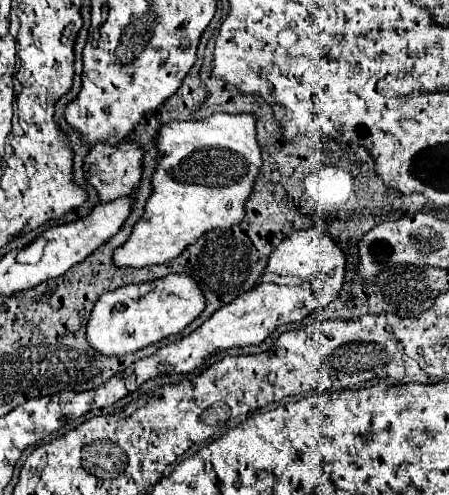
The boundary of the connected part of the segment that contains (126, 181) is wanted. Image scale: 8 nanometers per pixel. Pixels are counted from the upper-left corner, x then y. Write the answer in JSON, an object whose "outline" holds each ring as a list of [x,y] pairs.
{"outline":[[[129,139],[121,141],[117,147],[101,143],[87,153],[83,163],[83,173],[87,183],[97,191],[99,203],[109,203],[133,193],[133,189],[139,185],[141,179],[141,159],[143,159],[143,151]]]}

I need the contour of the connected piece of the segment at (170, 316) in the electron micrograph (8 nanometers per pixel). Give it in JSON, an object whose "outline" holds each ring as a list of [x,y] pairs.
{"outline":[[[167,275],[151,283],[125,285],[117,291],[99,297],[87,323],[87,341],[101,355],[123,357],[151,343],[157,343],[169,335],[177,335],[203,309],[203,295],[197,283],[187,275]]]}

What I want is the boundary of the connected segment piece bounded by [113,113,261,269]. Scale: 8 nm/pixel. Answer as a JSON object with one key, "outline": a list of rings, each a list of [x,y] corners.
{"outline":[[[215,113],[201,121],[171,121],[167,125],[161,125],[155,137],[155,147],[159,157],[151,177],[153,191],[145,203],[141,219],[133,227],[133,233],[113,253],[113,265],[117,267],[139,269],[147,265],[165,263],[177,257],[187,245],[191,245],[203,233],[239,223],[245,213],[243,205],[251,193],[253,179],[257,177],[261,165],[261,151],[255,139],[255,117],[245,113]]]}

